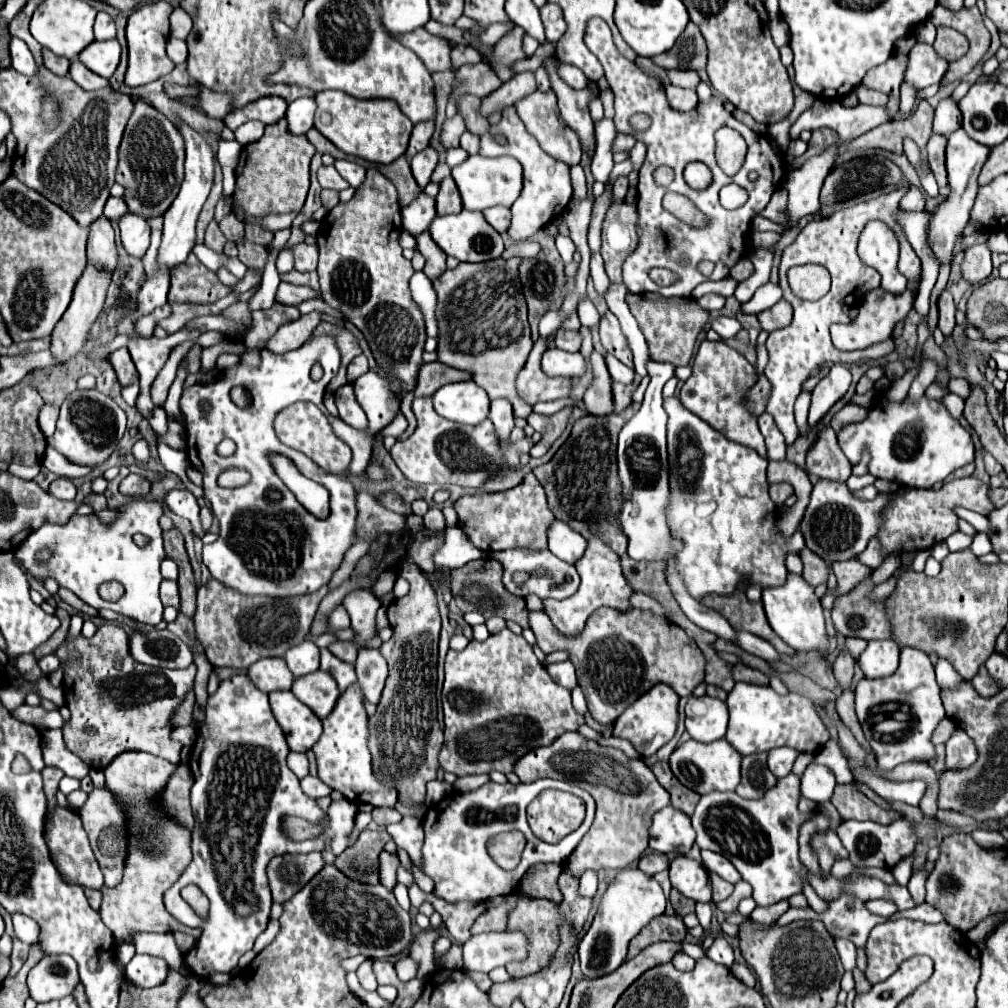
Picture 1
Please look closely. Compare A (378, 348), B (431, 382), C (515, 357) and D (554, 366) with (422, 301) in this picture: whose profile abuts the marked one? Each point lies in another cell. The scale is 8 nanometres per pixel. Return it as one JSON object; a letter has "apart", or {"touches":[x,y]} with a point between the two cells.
{"A":{"touches":[416,305]},"B":"apart","C":{"touches":[435,309]},"D":"apart"}

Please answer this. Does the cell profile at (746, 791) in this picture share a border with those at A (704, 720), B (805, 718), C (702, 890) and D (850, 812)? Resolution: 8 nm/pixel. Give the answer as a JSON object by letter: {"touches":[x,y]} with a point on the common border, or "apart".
{"A":"apart","B":{"touches":[755,752]},"C":"apart","D":"apart"}

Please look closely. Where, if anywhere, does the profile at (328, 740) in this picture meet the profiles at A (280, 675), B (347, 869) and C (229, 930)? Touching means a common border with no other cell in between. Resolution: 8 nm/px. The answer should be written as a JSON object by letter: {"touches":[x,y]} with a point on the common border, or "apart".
{"A":"apart","B":"apart","C":{"touches":[350,801]}}

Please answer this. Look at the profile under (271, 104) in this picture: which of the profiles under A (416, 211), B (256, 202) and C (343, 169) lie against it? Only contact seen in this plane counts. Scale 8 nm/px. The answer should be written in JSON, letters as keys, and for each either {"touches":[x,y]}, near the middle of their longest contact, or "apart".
{"A":"apart","B":{"touches":[274,123]},"C":"apart"}

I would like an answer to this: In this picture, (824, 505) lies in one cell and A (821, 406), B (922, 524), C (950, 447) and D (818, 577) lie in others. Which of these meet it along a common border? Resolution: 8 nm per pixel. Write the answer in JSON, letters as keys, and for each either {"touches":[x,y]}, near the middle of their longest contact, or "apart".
{"A":"apart","B":{"touches":[888,507]},"C":{"touches":[907,485]},"D":{"touches":[816,554]}}

